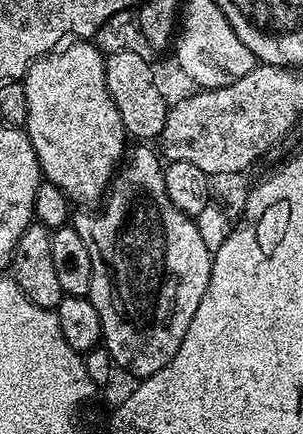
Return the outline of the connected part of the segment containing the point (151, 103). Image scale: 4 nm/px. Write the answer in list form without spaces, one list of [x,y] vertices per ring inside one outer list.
[[[141,50],[130,52],[112,52],[105,56],[106,88],[112,97],[114,107],[120,113],[127,136],[134,141],[157,140],[164,127],[168,102],[162,96],[158,83],[154,80],[154,71]]]

